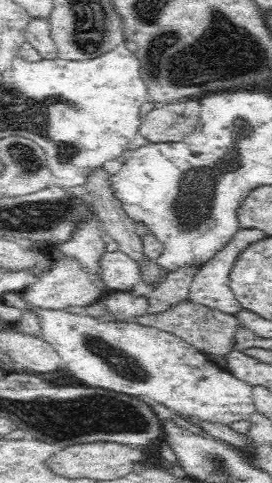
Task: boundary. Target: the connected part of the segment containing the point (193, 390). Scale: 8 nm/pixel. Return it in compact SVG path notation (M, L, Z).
M46 312L42 317L42 339L52 346L61 360L61 367L85 386L100 387L127 395L152 398L178 413L186 413L202 420L223 425L234 421L249 421L255 414L251 399L251 387L232 376L228 370L215 366L202 352L191 344L168 332L137 322L99 322L96 317L76 315L72 312Z

